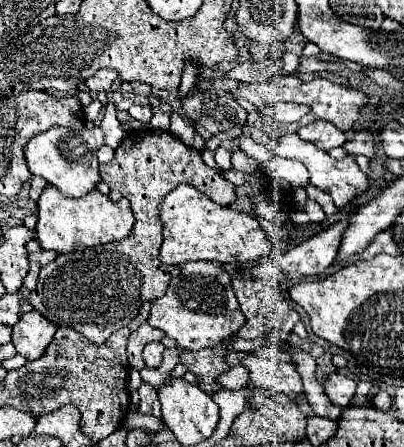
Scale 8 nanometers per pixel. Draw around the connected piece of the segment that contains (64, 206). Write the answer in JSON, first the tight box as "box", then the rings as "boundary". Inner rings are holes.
{"box":[35,186,133,252],"boundary":[[[47,186],[37,200],[39,220],[35,226],[37,240],[43,250],[55,252],[79,252],[83,248],[107,244],[125,238],[133,228],[133,214],[129,208],[129,200],[121,198],[113,202],[107,194],[99,190],[91,190],[83,198],[67,198],[59,194],[55,186]]]}

